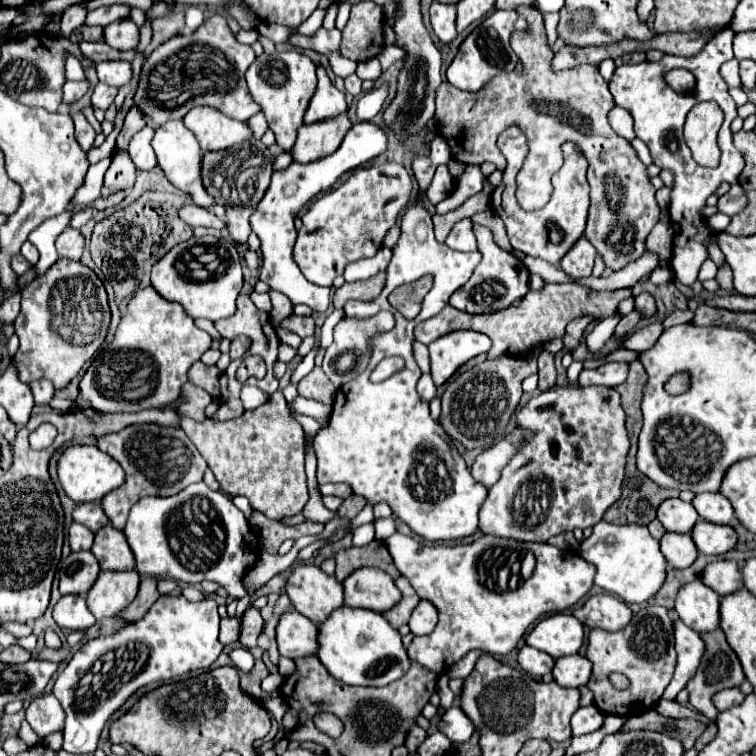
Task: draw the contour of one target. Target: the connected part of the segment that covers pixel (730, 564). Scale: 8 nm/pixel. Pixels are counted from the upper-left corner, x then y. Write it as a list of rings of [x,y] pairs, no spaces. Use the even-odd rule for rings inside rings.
[[[718,560],[706,566],[704,584],[710,586],[718,596],[728,596],[744,588],[742,570],[734,560]]]

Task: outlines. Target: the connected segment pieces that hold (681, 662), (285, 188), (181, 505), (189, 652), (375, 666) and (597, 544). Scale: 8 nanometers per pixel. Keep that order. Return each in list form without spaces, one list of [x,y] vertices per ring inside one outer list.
[[[680,618],[674,620],[674,638],[676,638],[676,652],[678,652],[678,666],[672,678],[672,684],[668,684],[662,698],[672,700],[678,696],[680,690],[686,688],[686,684],[694,678],[694,672],[698,670],[698,664],[704,656],[704,640],[698,632],[690,630]]]
[[[358,122],[350,128],[350,132],[346,134],[344,142],[340,144],[340,148],[322,158],[316,160],[312,164],[298,164],[292,162],[286,170],[276,170],[272,174],[272,182],[270,188],[266,190],[264,198],[260,200],[256,212],[250,218],[252,230],[258,234],[262,246],[262,266],[260,266],[260,280],[266,282],[272,290],[278,290],[282,294],[286,294],[290,298],[292,304],[306,304],[316,312],[326,312],[328,304],[330,304],[330,288],[318,286],[308,282],[296,260],[294,260],[294,240],[296,240],[296,228],[294,228],[294,220],[296,214],[302,210],[302,206],[306,202],[310,202],[314,196],[318,196],[320,192],[328,192],[342,174],[378,158],[380,154],[384,154],[388,150],[388,136],[386,132],[372,124],[372,122]]]
[[[204,482],[190,484],[178,496],[146,496],[136,502],[130,510],[124,536],[136,556],[140,576],[162,576],[188,584],[212,580],[232,598],[244,598],[248,594],[244,580],[256,568],[260,552],[258,536],[252,534],[244,514],[222,490],[214,492]]]
[[[160,596],[160,600],[158,602],[154,602],[154,606],[146,612],[146,616],[144,618],[140,618],[140,620],[136,620],[136,622],[132,622],[132,624],[128,624],[128,626],[124,626],[124,628],[120,628],[120,630],[116,630],[114,634],[110,634],[110,636],[98,636],[98,638],[94,638],[94,640],[88,640],[74,656],[72,656],[72,660],[68,662],[68,666],[62,670],[62,674],[58,676],[58,680],[56,680],[56,684],[54,684],[54,688],[52,688],[52,694],[60,700],[60,704],[62,704],[62,708],[64,708],[64,712],[66,712],[66,726],[64,726],[64,750],[66,752],[72,752],[72,754],[86,754],[86,752],[94,752],[96,750],[96,746],[98,746],[98,740],[100,740],[100,732],[102,732],[102,728],[106,726],[106,722],[114,716],[114,712],[138,690],[138,688],[142,688],[142,686],[148,686],[148,684],[152,684],[152,682],[158,682],[154,685],[166,685],[172,682],[183,679],[189,675],[202,674],[208,671],[210,664],[218,658],[218,654],[222,652],[222,644],[218,642],[218,622],[220,622],[220,616],[218,616],[218,606],[216,606],[216,600],[214,598],[204,598],[204,600],[200,600],[200,602],[188,602],[184,596]]]
[[[342,606],[318,628],[318,658],[326,670],[352,686],[386,686],[410,670],[410,658],[400,632],[378,612]]]
[[[598,522],[594,526],[594,532],[590,538],[586,538],[580,546],[580,556],[586,562],[596,564],[596,576],[594,584],[600,586],[606,592],[616,594],[624,602],[646,602],[650,600],[666,582],[666,560],[660,552],[660,542],[652,538],[646,526],[638,524],[608,524],[608,522]]]

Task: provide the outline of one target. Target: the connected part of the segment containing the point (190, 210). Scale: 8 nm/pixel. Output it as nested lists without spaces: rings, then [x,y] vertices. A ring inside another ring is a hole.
[[[184,204],[180,210],[178,210],[178,216],[192,228],[196,226],[206,226],[206,228],[220,228],[224,230],[224,222],[220,218],[214,216],[214,212],[202,208],[202,206],[196,206],[196,204]]]

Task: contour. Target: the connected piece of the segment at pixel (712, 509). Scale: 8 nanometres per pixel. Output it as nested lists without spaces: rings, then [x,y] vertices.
[[[720,492],[698,494],[692,500],[692,506],[696,508],[696,512],[700,514],[702,520],[708,520],[708,522],[714,522],[714,524],[730,524],[730,520],[734,518],[732,504]]]

